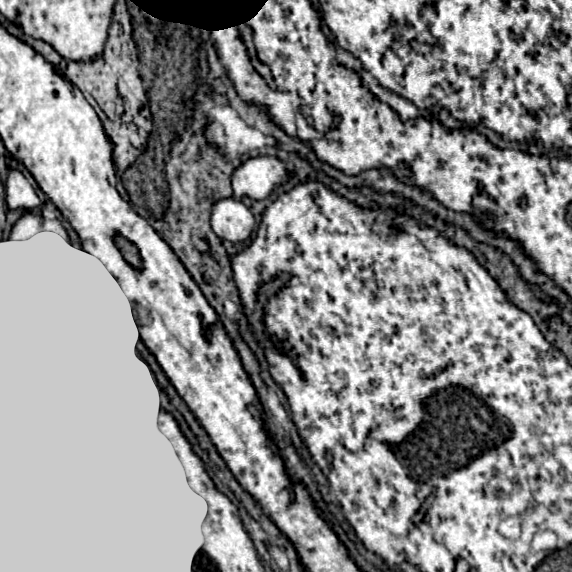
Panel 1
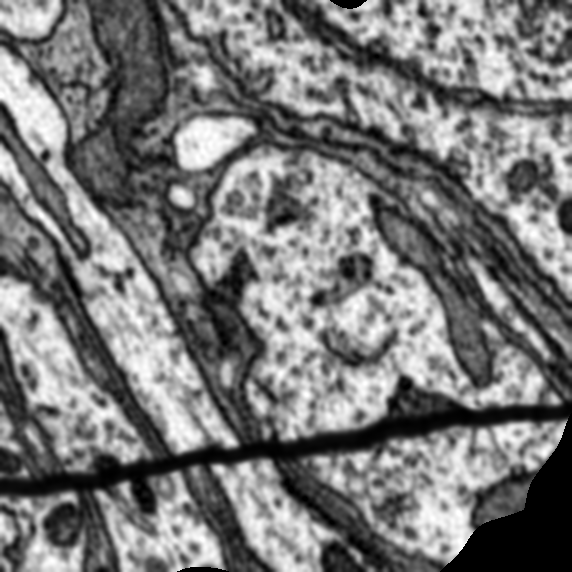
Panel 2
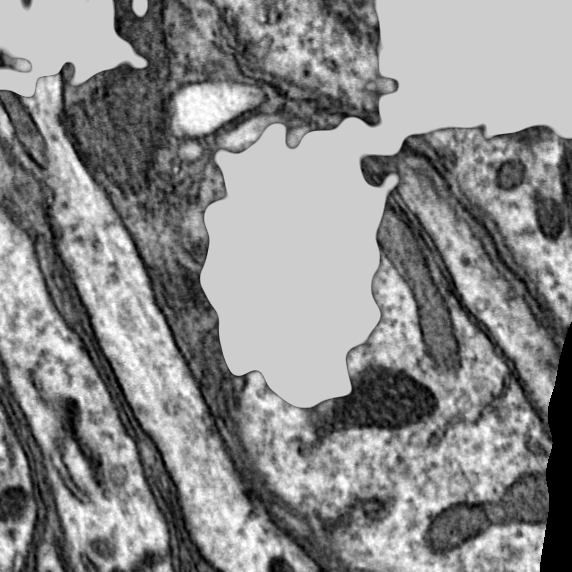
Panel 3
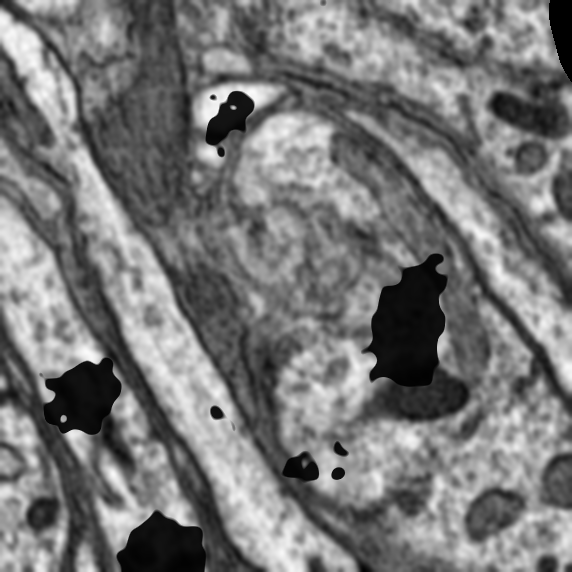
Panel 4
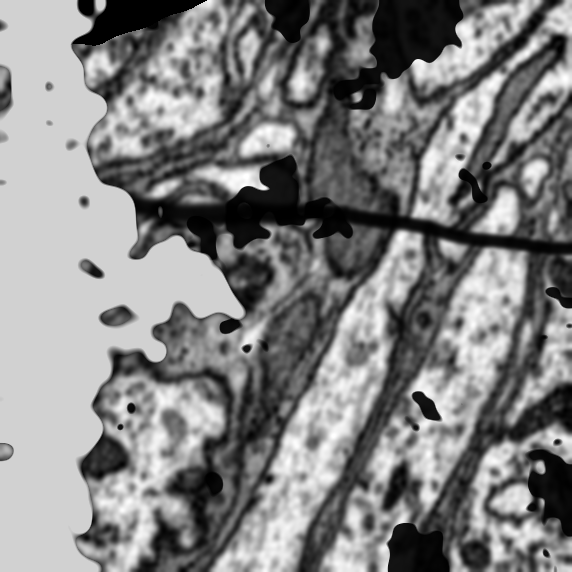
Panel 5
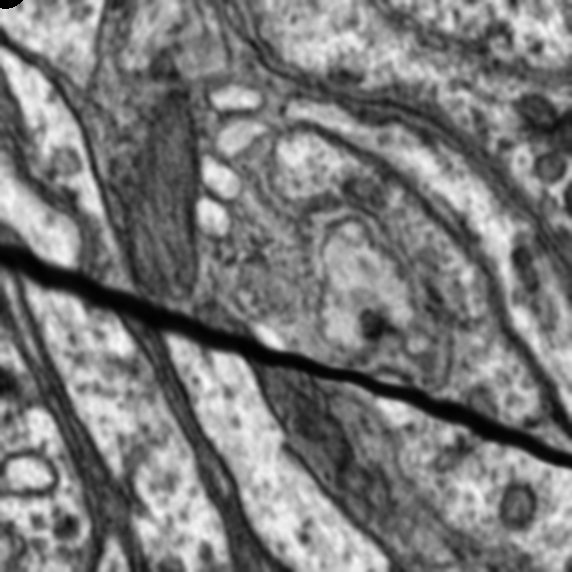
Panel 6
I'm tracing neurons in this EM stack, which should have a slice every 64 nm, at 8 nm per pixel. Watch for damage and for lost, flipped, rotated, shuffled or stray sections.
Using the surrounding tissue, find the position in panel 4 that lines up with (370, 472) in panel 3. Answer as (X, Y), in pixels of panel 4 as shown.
(403, 465)

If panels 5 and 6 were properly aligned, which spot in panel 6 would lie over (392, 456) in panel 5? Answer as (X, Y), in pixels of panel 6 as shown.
(149, 413)

